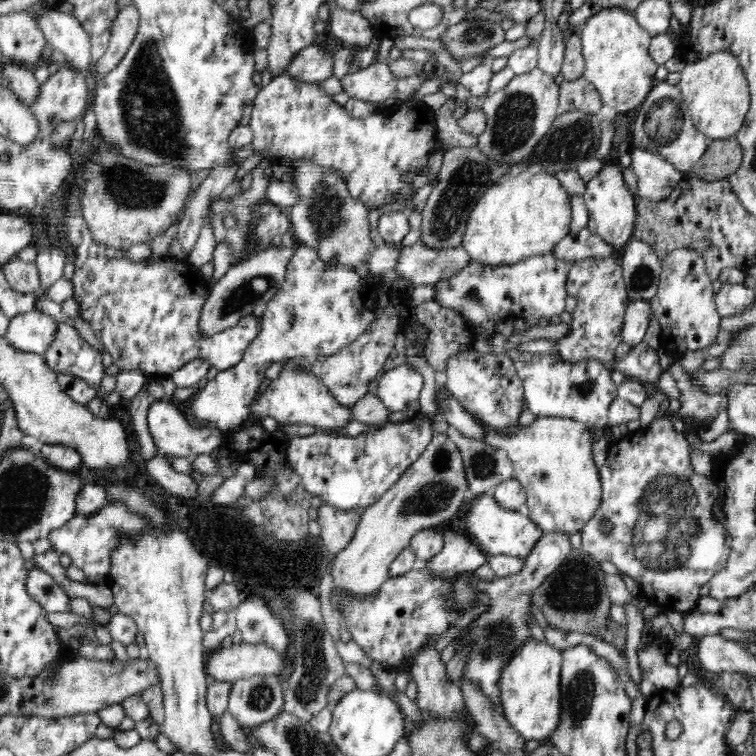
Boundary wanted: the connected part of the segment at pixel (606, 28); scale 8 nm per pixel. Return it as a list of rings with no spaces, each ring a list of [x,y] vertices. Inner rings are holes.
[[[604,8],[588,18],[578,33],[585,59],[583,76],[599,92],[601,103],[614,108],[617,113],[640,106],[656,83],[658,66],[649,54],[651,37],[639,26],[635,14],[624,8]]]

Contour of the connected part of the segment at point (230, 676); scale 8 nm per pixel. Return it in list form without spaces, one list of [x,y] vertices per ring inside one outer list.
[[[233,644],[230,648],[213,650],[205,661],[204,672],[210,679],[220,682],[231,682],[254,675],[279,675],[286,668],[286,656],[282,657],[265,644]]]

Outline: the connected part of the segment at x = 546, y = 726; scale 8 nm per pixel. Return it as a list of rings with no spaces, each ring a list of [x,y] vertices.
[[[531,637],[524,644],[520,644],[520,648],[502,668],[502,674],[498,680],[502,715],[526,740],[547,742],[560,724],[560,714],[562,714],[562,707],[560,707],[561,664],[560,650]]]

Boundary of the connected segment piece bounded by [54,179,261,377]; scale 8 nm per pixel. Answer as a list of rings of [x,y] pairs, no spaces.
[[[73,180],[62,196],[58,210],[62,214],[62,222],[58,226],[58,234],[54,244],[74,246],[76,254],[73,261],[72,285],[74,300],[80,305],[80,316],[90,325],[95,337],[110,353],[120,371],[142,371],[149,377],[170,376],[181,366],[195,358],[206,359],[216,370],[228,370],[242,360],[248,345],[261,331],[261,319],[253,314],[242,316],[236,326],[220,330],[212,336],[201,336],[199,332],[199,314],[205,300],[210,296],[210,288],[200,269],[186,262],[168,257],[150,256],[142,262],[134,262],[126,257],[125,249],[106,247],[92,239],[88,223],[82,217],[81,187]]]

